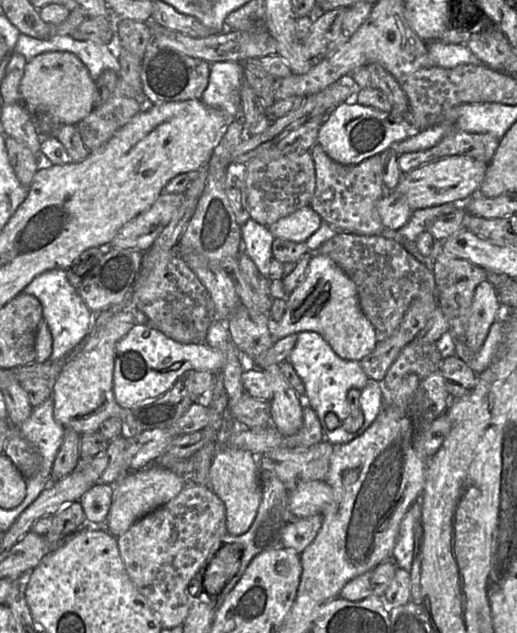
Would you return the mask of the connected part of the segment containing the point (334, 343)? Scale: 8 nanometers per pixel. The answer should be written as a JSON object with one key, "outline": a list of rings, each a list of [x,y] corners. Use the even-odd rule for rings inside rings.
{"outline":[[[312,253],[305,280],[287,297],[285,313],[279,322],[269,319],[269,329],[275,339],[302,331],[315,331],[331,345],[342,358],[360,361],[376,347],[376,332],[371,321],[363,313],[354,281],[328,256]]]}

